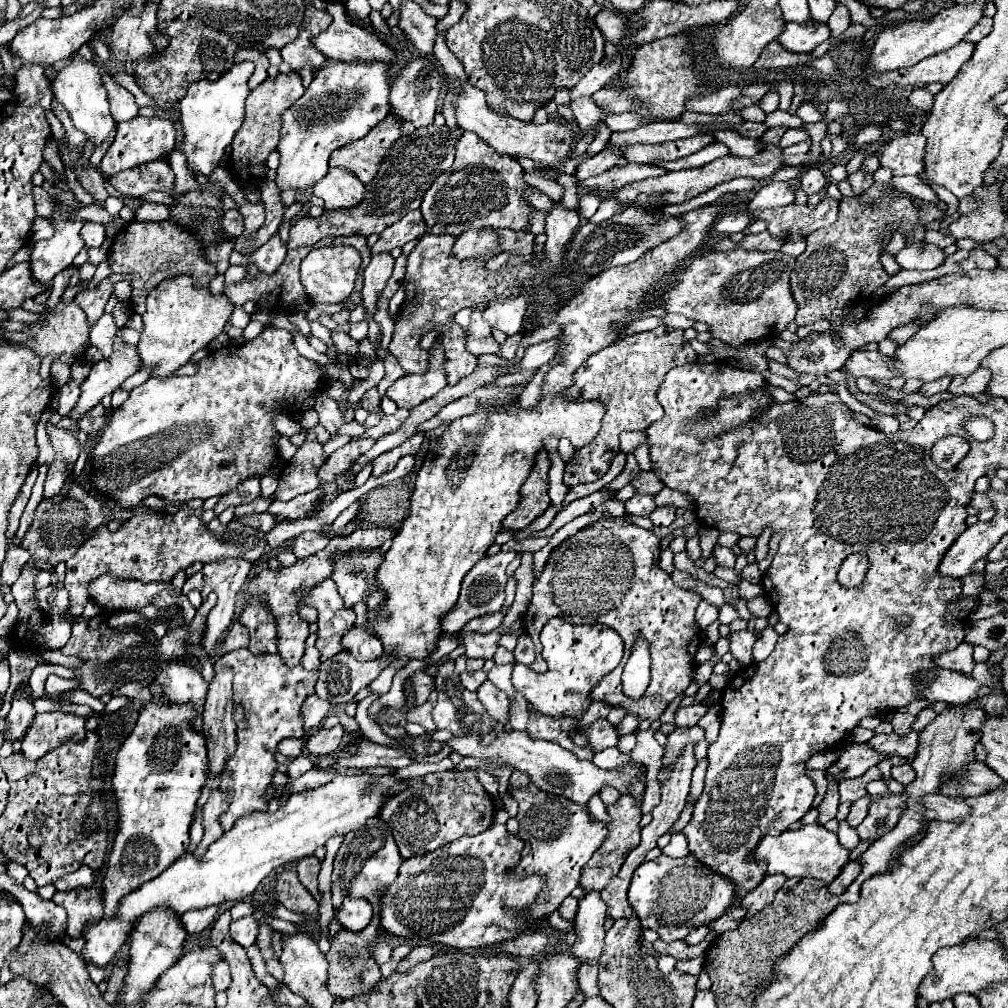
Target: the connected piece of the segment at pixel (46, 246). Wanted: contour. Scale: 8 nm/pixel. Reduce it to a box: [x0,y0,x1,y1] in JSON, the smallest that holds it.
[31,194,85,282]

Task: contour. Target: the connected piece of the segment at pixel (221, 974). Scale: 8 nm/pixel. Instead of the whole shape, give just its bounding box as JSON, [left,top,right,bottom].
[211,960,231,992]

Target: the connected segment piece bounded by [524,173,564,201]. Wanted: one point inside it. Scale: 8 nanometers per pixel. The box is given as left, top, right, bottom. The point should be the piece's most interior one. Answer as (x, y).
(555, 191)

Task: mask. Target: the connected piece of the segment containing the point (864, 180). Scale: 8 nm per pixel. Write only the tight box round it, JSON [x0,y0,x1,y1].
[849,170,873,196]

